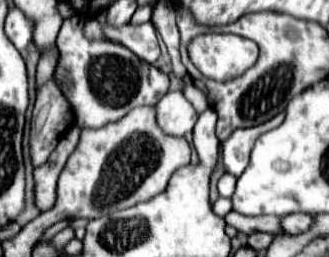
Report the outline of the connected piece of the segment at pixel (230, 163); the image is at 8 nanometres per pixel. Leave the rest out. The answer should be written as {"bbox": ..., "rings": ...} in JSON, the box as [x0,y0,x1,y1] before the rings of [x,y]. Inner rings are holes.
{"bbox":[222,113,284,177],"rings":[[[284,113],[276,115],[274,119],[266,121],[264,125],[256,125],[256,127],[248,127],[248,129],[234,131],[222,143],[222,161],[224,161],[226,171],[232,173],[234,177],[242,175],[242,171],[248,167],[250,151],[252,151],[252,145],[256,143],[256,137],[260,137],[262,133],[278,127],[282,121],[284,121]]]}

